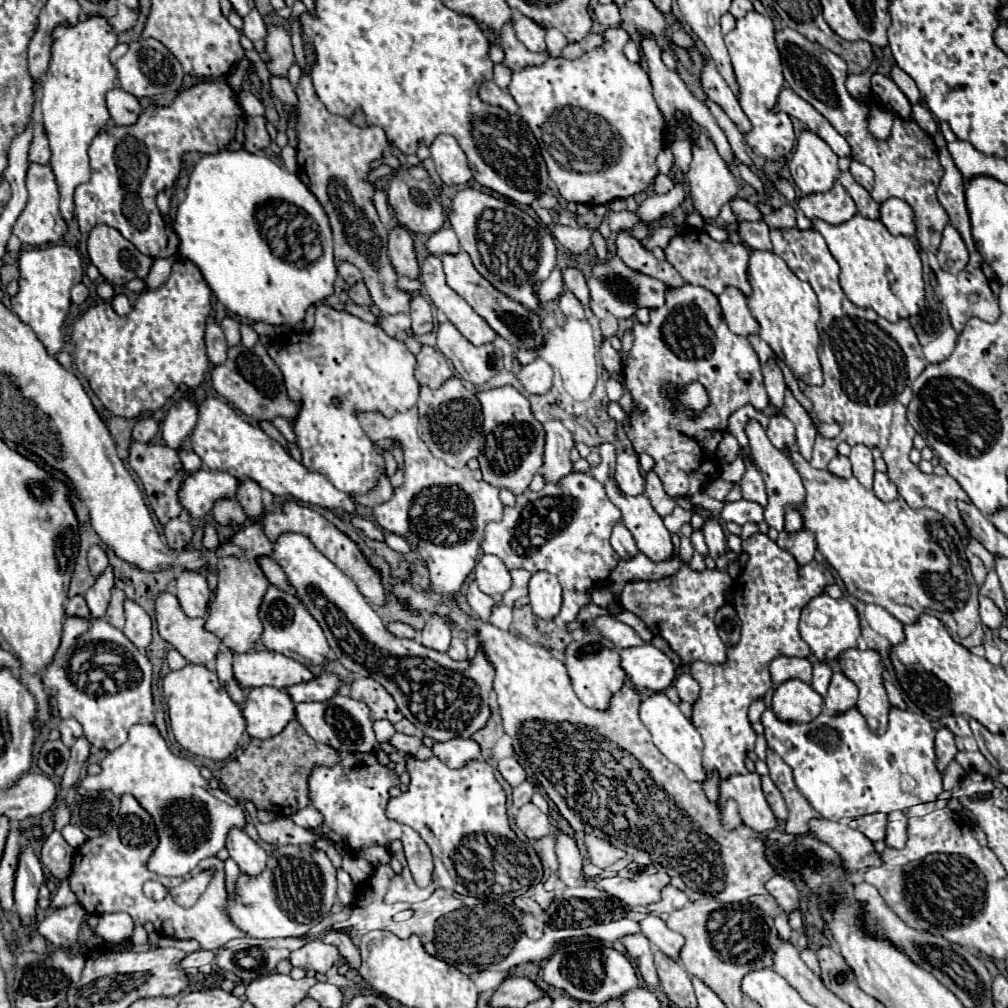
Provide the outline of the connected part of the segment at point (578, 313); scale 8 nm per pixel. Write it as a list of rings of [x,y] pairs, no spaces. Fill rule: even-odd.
[[[564,289],[564,293],[560,295],[558,305],[560,305],[560,309],[562,309],[562,313],[564,313],[566,317],[582,319],[582,317],[586,315],[586,311],[584,311],[582,303],[578,303],[578,299],[574,297],[574,293],[572,293],[572,291],[568,291],[568,289]]]

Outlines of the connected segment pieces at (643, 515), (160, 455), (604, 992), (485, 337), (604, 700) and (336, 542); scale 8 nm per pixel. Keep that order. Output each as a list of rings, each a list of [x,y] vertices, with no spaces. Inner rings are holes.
[[[604,443],[604,445],[598,447],[598,453],[602,455],[602,463],[592,469],[592,475],[606,487],[606,493],[608,493],[610,501],[622,511],[622,521],[624,521],[624,525],[630,529],[632,537],[638,541],[638,549],[640,549],[648,559],[652,559],[652,561],[664,561],[664,559],[668,559],[668,557],[672,555],[670,531],[664,527],[662,517],[654,511],[650,499],[648,499],[644,493],[642,493],[642,495],[636,495],[636,497],[628,497],[628,495],[624,495],[624,493],[618,489],[618,485],[616,485],[616,481],[614,481],[614,469],[610,467],[610,451],[616,451],[612,443]]]
[[[132,443],[128,463],[134,469],[134,473],[140,477],[140,481],[144,483],[146,497],[162,525],[166,525],[170,519],[178,517],[184,511],[184,507],[180,505],[180,499],[178,499],[178,491],[180,491],[186,475],[184,475],[184,467],[182,467],[182,461],[176,451],[170,451],[170,447],[166,447],[166,445]]]
[[[570,939],[560,943],[554,955],[542,967],[542,979],[548,985],[566,991],[574,999],[594,1005],[620,999],[630,989],[638,987],[636,969],[630,965],[630,961],[620,951],[606,947],[598,939]]]
[[[428,257],[422,265],[422,285],[430,297],[430,301],[440,309],[448,321],[474,345],[490,343],[498,335],[488,327],[488,323],[456,293],[448,287],[442,261],[438,257]]]
[[[584,633],[582,637],[576,637],[576,641],[572,641],[566,647],[562,663],[568,669],[574,693],[590,709],[606,711],[608,705],[610,705],[610,697],[622,687],[622,683],[626,679],[626,673],[622,671],[622,667],[618,667],[618,651],[616,651],[616,647],[608,639],[602,639],[600,635]]]
[[[288,501],[288,503],[284,503],[282,511],[270,513],[270,515],[264,517],[264,533],[266,533],[266,537],[270,541],[278,539],[278,535],[282,535],[286,531],[294,531],[294,533],[302,533],[302,535],[310,537],[310,541],[318,547],[320,553],[324,553],[334,565],[338,565],[344,573],[348,573],[354,579],[354,583],[358,585],[358,589],[362,591],[364,597],[368,597],[374,605],[382,605],[384,603],[384,587],[380,583],[380,575],[374,569],[368,567],[368,563],[362,557],[362,553],[358,551],[358,547],[344,533],[340,533],[332,523],[328,523],[320,513],[312,511],[310,507],[300,505],[296,501]]]

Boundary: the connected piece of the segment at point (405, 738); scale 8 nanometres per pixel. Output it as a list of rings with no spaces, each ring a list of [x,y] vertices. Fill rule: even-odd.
[[[396,733],[390,743],[392,743],[396,749],[414,755],[414,753],[418,751],[418,747],[422,745],[422,739],[416,737],[416,735],[402,735],[402,733]]]

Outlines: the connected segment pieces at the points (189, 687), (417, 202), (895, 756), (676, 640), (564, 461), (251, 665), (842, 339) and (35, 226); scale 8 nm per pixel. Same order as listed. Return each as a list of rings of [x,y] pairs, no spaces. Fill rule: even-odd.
[[[186,665],[180,671],[170,671],[164,677],[162,689],[168,701],[170,729],[182,749],[212,761],[224,761],[238,749],[246,731],[246,721],[226,689],[220,685],[216,673],[208,671],[204,665]]]
[[[422,165],[400,169],[400,171],[394,173],[394,177],[390,179],[390,185],[388,185],[388,203],[394,209],[398,223],[402,227],[406,227],[410,233],[430,235],[430,233],[438,231],[442,227],[442,223],[444,223],[442,203],[434,195],[432,179],[430,179],[428,171]]]
[[[891,706],[884,735],[872,733],[858,709],[842,715],[820,713],[814,721],[802,725],[784,723],[772,709],[766,709],[762,725],[768,747],[794,769],[794,781],[800,793],[824,819],[856,819],[868,813],[904,811],[912,805],[916,806],[911,810],[920,812],[916,816],[924,816],[930,813],[931,807],[943,809],[948,804],[948,800],[936,800],[942,793],[942,775],[934,763],[936,731],[921,714]],[[928,801],[935,802],[929,806]]]
[[[686,565],[672,577],[660,581],[626,583],[622,591],[622,605],[626,611],[640,617],[654,631],[654,635],[666,639],[682,663],[692,665],[694,661],[704,661],[710,665],[720,665],[726,661],[726,645],[718,637],[714,615],[718,607],[724,605],[724,589],[728,589],[730,583],[728,573],[722,573],[720,569],[706,569],[698,573]]]
[[[546,421],[546,451],[544,451],[544,465],[542,473],[546,481],[556,483],[558,479],[566,477],[572,469],[570,451],[574,447],[572,433],[560,421]]]
[[[276,651],[234,653],[234,679],[240,687],[278,687],[286,689],[294,683],[310,681],[314,675],[298,661]]]
[[[772,229],[772,245],[774,245],[774,253],[778,257],[782,257],[786,261],[786,265],[794,271],[796,277],[806,277],[806,281],[812,285],[814,293],[818,295],[820,301],[820,321],[818,321],[818,333],[820,333],[820,347],[818,347],[818,357],[820,357],[820,365],[822,365],[822,373],[824,373],[824,383],[820,387],[806,387],[804,395],[812,401],[812,413],[820,423],[834,423],[838,421],[842,425],[842,433],[836,439],[826,439],[820,433],[816,435],[816,443],[814,443],[814,451],[812,451],[812,459],[810,465],[816,469],[826,469],[826,465],[830,463],[830,459],[836,453],[836,447],[840,441],[846,441],[850,447],[856,443],[862,443],[866,447],[878,447],[882,451],[882,457],[888,465],[888,477],[896,483],[898,493],[906,499],[906,503],[914,509],[918,507],[932,507],[938,513],[942,513],[954,527],[956,531],[962,535],[968,529],[962,523],[962,517],[958,513],[956,501],[968,501],[968,495],[964,493],[964,489],[960,487],[960,483],[956,479],[952,479],[950,475],[938,477],[938,475],[926,475],[918,469],[918,465],[914,465],[908,459],[908,453],[912,451],[912,439],[916,435],[916,431],[912,429],[912,425],[906,419],[906,407],[912,401],[912,381],[926,369],[928,361],[922,355],[922,345],[916,339],[914,329],[910,327],[910,323],[906,319],[900,319],[898,323],[890,323],[886,319],[882,319],[880,315],[874,315],[874,311],[866,311],[862,307],[856,307],[842,291],[840,281],[838,281],[838,263],[832,257],[832,253],[828,251],[826,241],[822,239],[822,235],[814,229],[808,231],[800,231],[800,229]]]
[[[30,163],[28,175],[26,175],[26,187],[28,187],[28,205],[22,211],[22,215],[18,217],[18,221],[16,221],[16,225],[12,229],[14,235],[24,245],[32,245],[32,247],[52,245],[52,243],[60,241],[64,237],[68,225],[60,217],[60,211],[58,211],[58,187],[56,187],[56,179],[54,179],[54,173],[50,171],[50,167]]]

